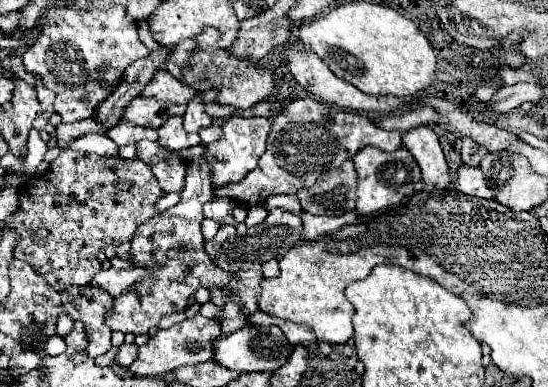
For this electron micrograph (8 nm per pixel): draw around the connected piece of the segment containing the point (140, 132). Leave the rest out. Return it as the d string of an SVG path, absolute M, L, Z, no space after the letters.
M121 120L115 128L111 128L107 132L107 136L117 144L117 146L125 146L125 144L137 144L139 140L157 140L157 130L147 130L147 128L137 128L125 120Z

